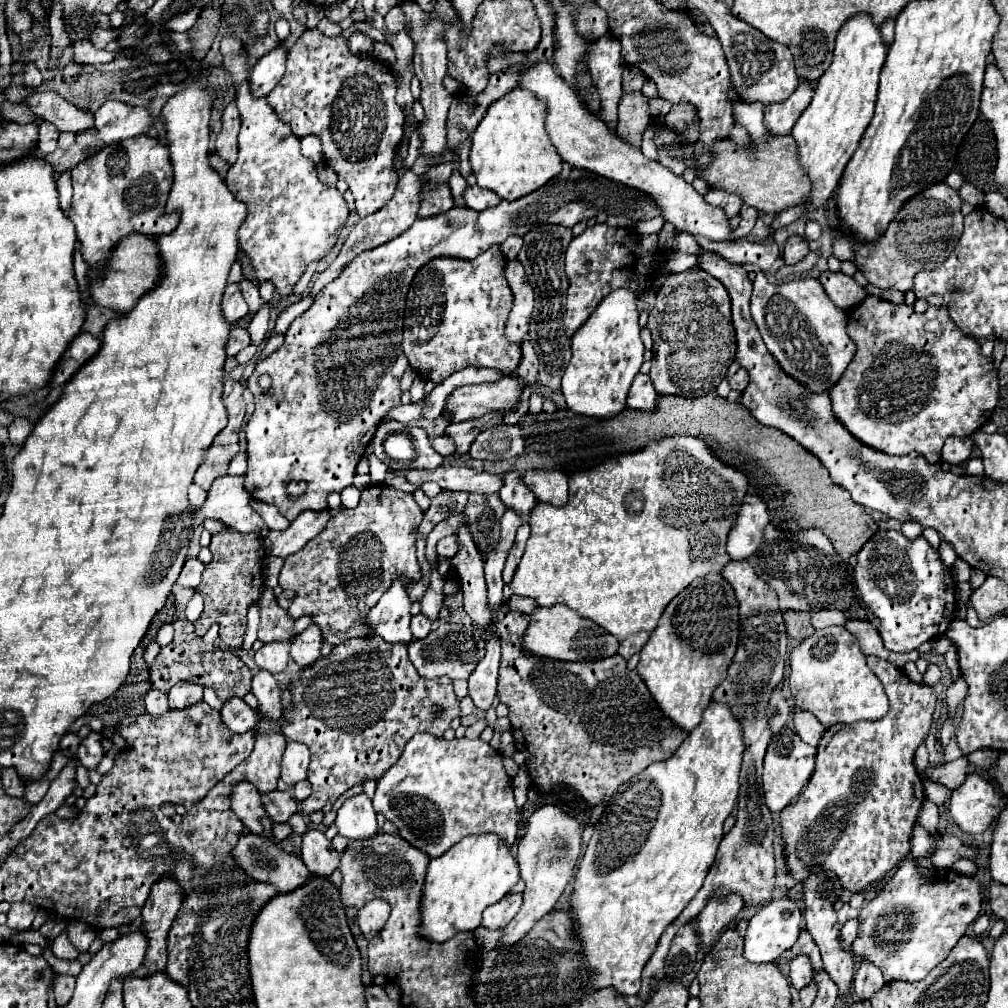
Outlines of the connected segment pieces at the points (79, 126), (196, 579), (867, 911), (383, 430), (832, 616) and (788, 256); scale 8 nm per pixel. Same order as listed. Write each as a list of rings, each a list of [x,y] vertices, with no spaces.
[[[36,90],[32,92],[24,104],[30,108],[30,112],[42,120],[48,120],[56,124],[60,132],[70,130],[70,132],[82,132],[90,126],[94,126],[94,116],[78,110],[74,104],[66,102],[62,96],[46,90]]]
[[[188,558],[180,570],[178,584],[186,588],[196,588],[200,584],[202,572],[204,572],[204,564],[198,558]]]
[[[908,860],[888,880],[884,890],[860,910],[860,928],[852,942],[852,952],[856,960],[870,958],[882,970],[886,982],[922,980],[946,960],[968,924],[980,914],[980,906],[982,892],[976,880],[960,876],[950,868],[918,870],[914,860]]]
[[[384,420],[384,422],[378,426],[378,432],[376,432],[374,440],[372,440],[372,444],[376,446],[376,454],[382,450],[384,440],[386,440],[390,434],[394,434],[394,432],[402,432],[402,430],[398,430],[398,422],[396,422],[396,420]]]
[[[818,610],[812,614],[812,626],[816,630],[826,628],[826,626],[844,626],[846,618],[840,610]]]
[[[794,234],[794,236],[790,236],[790,238],[786,240],[784,252],[782,252],[786,264],[796,264],[796,262],[800,262],[806,254],[808,254],[808,242],[806,242],[806,238]]]

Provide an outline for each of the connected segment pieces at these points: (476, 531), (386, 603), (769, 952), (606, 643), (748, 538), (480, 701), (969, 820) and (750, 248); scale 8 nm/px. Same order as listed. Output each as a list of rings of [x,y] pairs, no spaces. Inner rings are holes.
[[[470,494],[470,500],[466,504],[466,516],[468,516],[468,530],[472,534],[474,544],[486,556],[494,544],[498,544],[500,536],[500,518],[504,514],[506,506],[502,500],[498,500],[498,494],[494,496],[482,496],[482,494]]]
[[[398,574],[392,586],[382,594],[382,598],[372,606],[364,616],[362,624],[368,636],[382,636],[386,642],[404,642],[412,640],[410,632],[410,606],[412,600],[408,596],[408,578]]]
[[[788,898],[772,900],[766,906],[762,906],[748,922],[748,930],[744,936],[744,958],[750,962],[774,962],[798,940],[800,918],[802,918],[802,912],[798,904]]]
[[[554,604],[554,606],[536,606],[530,614],[530,624],[522,636],[522,648],[528,654],[540,656],[540,658],[552,658],[552,660],[602,660],[618,650],[618,638],[608,634],[604,628],[600,628],[596,622],[580,618],[574,610]]]
[[[746,494],[736,524],[728,536],[728,554],[732,560],[748,560],[764,538],[764,528],[770,524],[772,514],[760,496]]]
[[[486,628],[486,654],[480,660],[478,668],[468,678],[470,698],[474,700],[476,708],[480,708],[480,710],[488,710],[494,700],[498,668],[500,668],[500,644],[498,644],[498,638],[494,636],[494,632],[490,628]]]
[[[968,774],[964,784],[950,794],[950,816],[966,834],[982,834],[1000,814],[1004,802],[980,774]]]
[[[697,236],[695,239],[698,244],[702,244],[702,248],[722,252],[722,256],[726,256],[726,260],[730,260],[734,264],[756,266],[760,272],[764,272],[773,264],[780,254],[776,243],[761,244],[744,240],[744,238],[736,240],[736,242],[712,242],[701,236]]]

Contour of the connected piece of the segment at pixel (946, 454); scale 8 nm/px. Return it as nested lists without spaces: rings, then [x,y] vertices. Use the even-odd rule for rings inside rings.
[[[952,436],[950,440],[946,440],[946,444],[942,448],[942,460],[950,462],[950,464],[962,464],[970,458],[972,448],[974,448],[974,442],[970,438]]]

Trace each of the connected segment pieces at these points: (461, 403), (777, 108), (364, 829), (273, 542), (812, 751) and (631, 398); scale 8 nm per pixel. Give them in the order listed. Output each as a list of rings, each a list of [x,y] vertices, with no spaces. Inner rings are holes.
[[[508,376],[498,384],[458,386],[444,404],[444,412],[450,412],[450,422],[462,422],[480,418],[488,412],[508,412],[518,406],[522,390],[518,390],[516,378]]]
[[[800,80],[798,88],[792,92],[790,98],[778,104],[768,104],[764,112],[766,128],[772,134],[790,134],[792,126],[800,118],[800,114],[806,110],[806,106],[812,100],[812,86],[808,80]]]
[[[356,794],[348,798],[340,806],[334,826],[338,828],[340,836],[346,836],[350,840],[364,840],[374,836],[378,832],[378,824],[372,800],[366,794]]]
[[[306,510],[306,512],[300,512],[298,518],[292,520],[286,530],[268,532],[264,544],[266,544],[270,554],[286,558],[286,556],[298,552],[312,538],[316,538],[326,528],[328,520],[330,520],[330,510],[322,510],[322,512]]]
[[[784,726],[778,734],[772,736],[766,750],[764,774],[762,774],[764,800],[772,812],[784,810],[802,792],[802,788],[808,784],[814,772],[814,758],[816,758],[816,748],[808,746],[792,728]]]
[[[638,372],[630,386],[626,406],[636,408],[636,410],[652,410],[656,406],[656,398],[658,398],[658,394],[650,382],[650,376]]]

